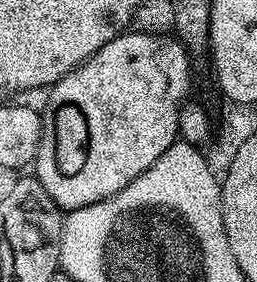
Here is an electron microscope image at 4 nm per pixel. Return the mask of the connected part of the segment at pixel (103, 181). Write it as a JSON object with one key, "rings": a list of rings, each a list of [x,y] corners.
{"rings":[[[126,32],[103,44],[99,52],[95,52],[71,72],[67,72],[67,76],[60,78],[54,86],[48,87],[49,99],[46,100],[45,110],[43,109],[41,114],[41,139],[35,163],[35,176],[41,181],[43,188],[47,188],[47,196],[51,196],[51,200],[55,200],[55,204],[61,207],[62,211],[83,208],[87,204],[95,204],[99,200],[115,196],[115,192],[127,188],[127,184],[131,184],[135,176],[147,172],[147,168],[151,168],[151,164],[155,164],[155,160],[159,160],[159,156],[163,156],[163,152],[167,152],[167,148],[171,148],[171,144],[178,141],[179,112],[182,106],[190,101],[192,94],[189,93],[193,90],[193,62],[189,57],[190,51],[176,36],[170,36],[168,33]]]}

